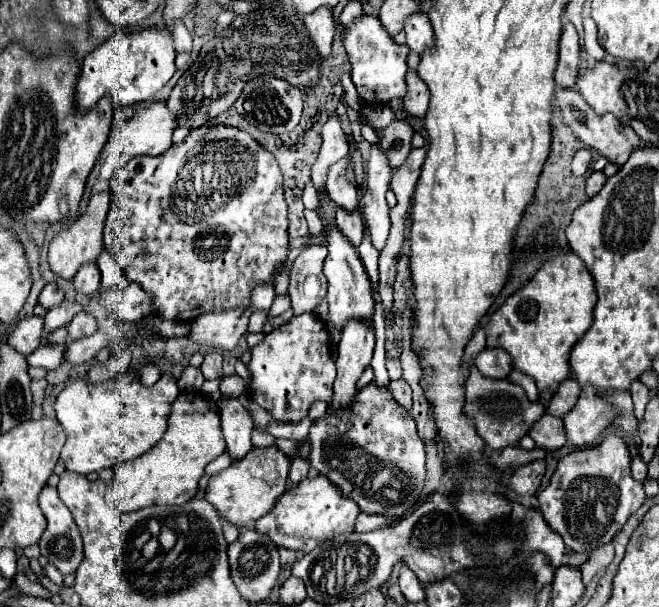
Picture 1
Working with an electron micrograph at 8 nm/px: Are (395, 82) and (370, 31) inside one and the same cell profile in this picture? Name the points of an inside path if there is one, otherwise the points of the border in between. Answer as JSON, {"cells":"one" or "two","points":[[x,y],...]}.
{"cells":"one","points":[[390,54]]}

